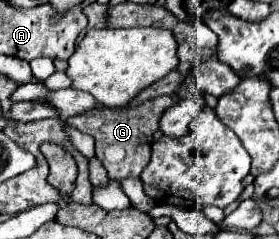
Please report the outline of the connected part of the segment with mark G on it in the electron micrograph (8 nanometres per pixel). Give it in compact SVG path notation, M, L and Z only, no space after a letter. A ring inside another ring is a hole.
M159 96L159 98L147 100L141 106L131 108L131 110L99 108L99 110L87 112L87 114L71 116L67 118L67 124L71 124L77 130L81 130L83 134L89 134L95 138L95 156L107 168L109 178L121 178L121 180L139 178L151 160L153 132L159 128L159 118L175 102L177 102L175 96Z

